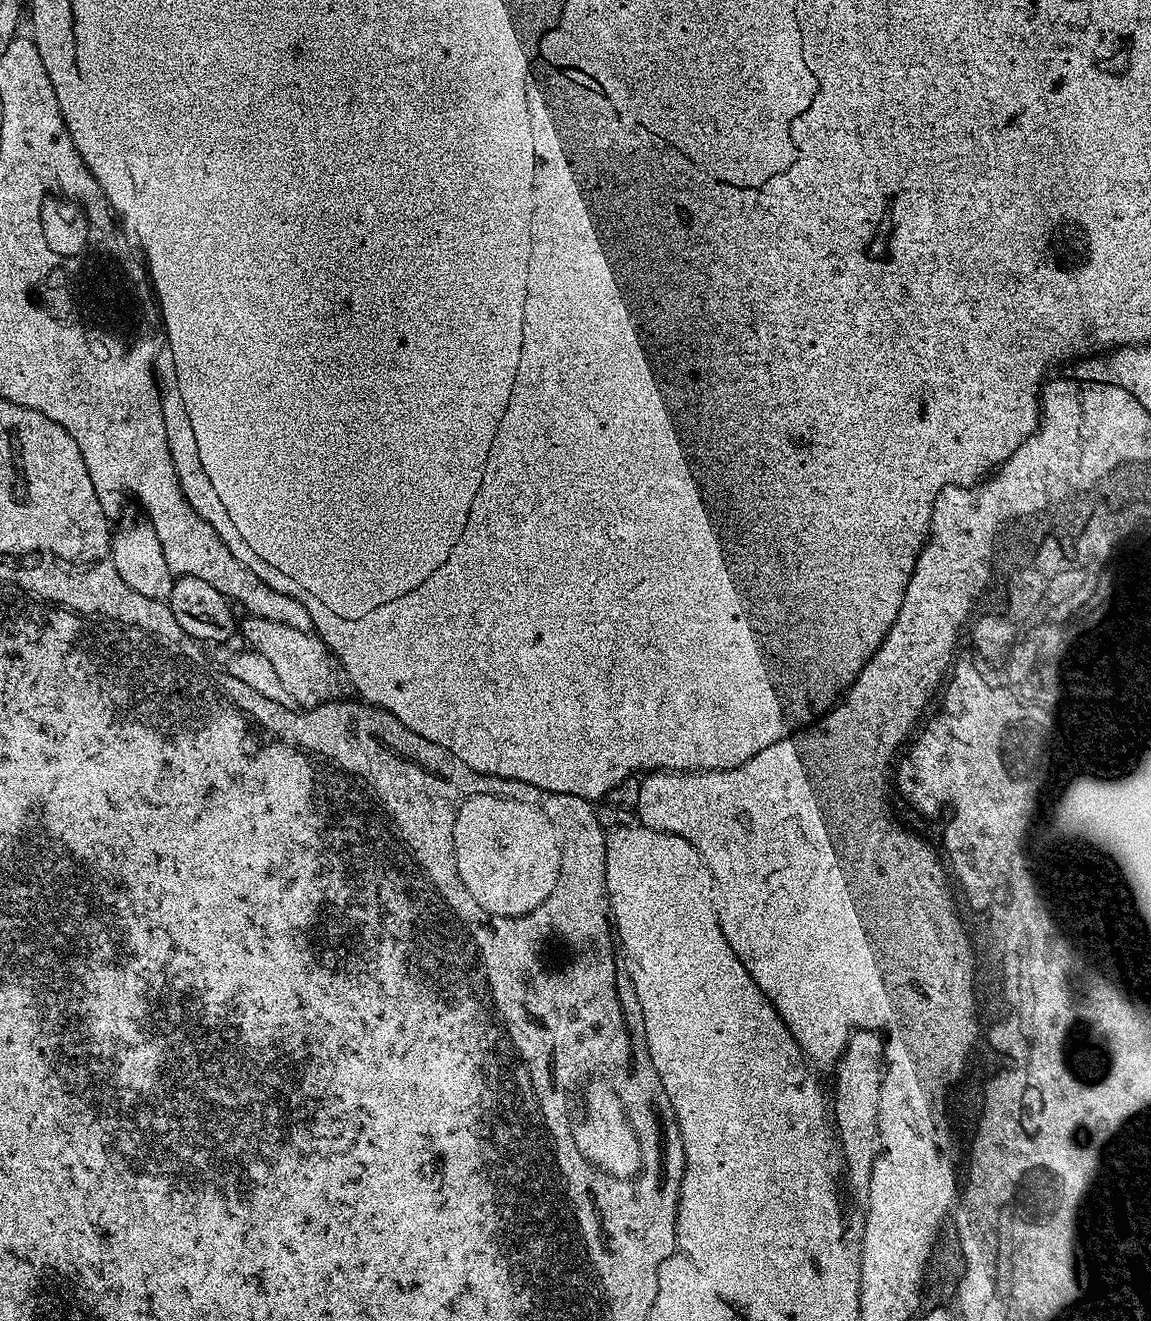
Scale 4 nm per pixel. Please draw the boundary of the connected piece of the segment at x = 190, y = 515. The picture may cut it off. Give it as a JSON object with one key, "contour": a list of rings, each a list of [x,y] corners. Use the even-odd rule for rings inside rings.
{"contour":[[[156,472],[156,474],[158,476],[152,476],[148,480],[148,504],[145,508],[155,520],[156,532],[160,534],[163,551],[166,553],[166,566],[170,566],[173,577],[190,575],[193,578],[202,578],[203,581],[210,582],[210,585],[226,596],[229,601],[244,604],[245,610],[252,612],[248,614],[253,617],[270,622],[282,622],[299,632],[312,632],[310,610],[306,610],[306,606],[302,606],[302,602],[266,586],[266,582],[262,582],[262,578],[255,576],[249,568],[242,566],[242,562],[238,562],[238,558],[234,558],[234,554],[230,554],[226,542],[216,533],[214,526],[210,522],[206,522],[196,512],[196,509],[192,508],[184,487],[180,485],[178,474],[176,472]]]}

